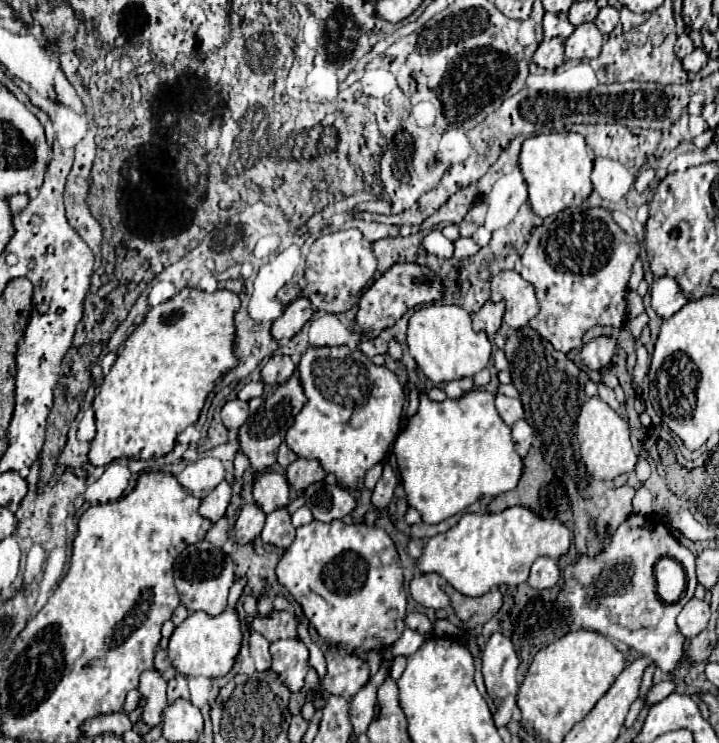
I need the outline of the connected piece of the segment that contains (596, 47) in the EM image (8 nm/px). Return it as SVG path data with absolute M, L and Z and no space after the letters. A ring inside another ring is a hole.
M583 23L575 29L575 33L565 43L567 59L593 59L601 53L603 35L595 27L595 23Z

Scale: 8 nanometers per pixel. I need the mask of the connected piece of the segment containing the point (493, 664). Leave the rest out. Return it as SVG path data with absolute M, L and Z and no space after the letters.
M493 633L483 651L483 681L487 695L495 703L493 721L497 727L507 727L511 721L511 711L517 705L517 667L519 657L509 637L503 633Z

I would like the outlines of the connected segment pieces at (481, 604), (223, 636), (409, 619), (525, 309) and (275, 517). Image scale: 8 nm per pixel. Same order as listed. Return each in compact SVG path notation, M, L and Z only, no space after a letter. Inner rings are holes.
M443 585L443 591L449 595L451 605L455 609L455 615L467 623L469 627L477 627L487 623L503 605L503 597L499 593L499 589L491 589L489 593L485 593L483 597L471 599L461 595L459 591L455 591L451 585Z
M227 609L217 617L211 617L203 611L191 613L171 635L169 639L169 657L173 667L187 677L223 677L235 665L243 641L241 621L235 609Z
M415 611L405 617L405 625L417 633L423 633L423 635L429 635L433 631L433 623L427 619L427 615L415 613Z
M501 271L491 279L491 301L505 303L507 311L503 321L515 329L525 327L539 313L533 285L517 271Z
M279 507L267 515L267 523L261 533L263 543L271 543L275 547L287 549L295 539L295 527L291 525L291 513L287 507Z

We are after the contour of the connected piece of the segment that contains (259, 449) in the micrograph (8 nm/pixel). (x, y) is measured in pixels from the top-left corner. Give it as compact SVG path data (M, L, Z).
M293 373L289 377L287 383L279 385L273 395L269 395L265 399L265 407L263 407L263 417L259 413L259 419L249 419L247 425L243 425L239 429L239 443L241 443L241 451L249 457L251 461L251 467L255 473L259 471L265 471L267 467L271 467L273 463L277 463L277 451L279 451L279 445L287 433L287 429L291 427L295 415L303 409L303 405L307 403L307 397L303 393L303 387L301 387L301 381L299 381L299 375Z

